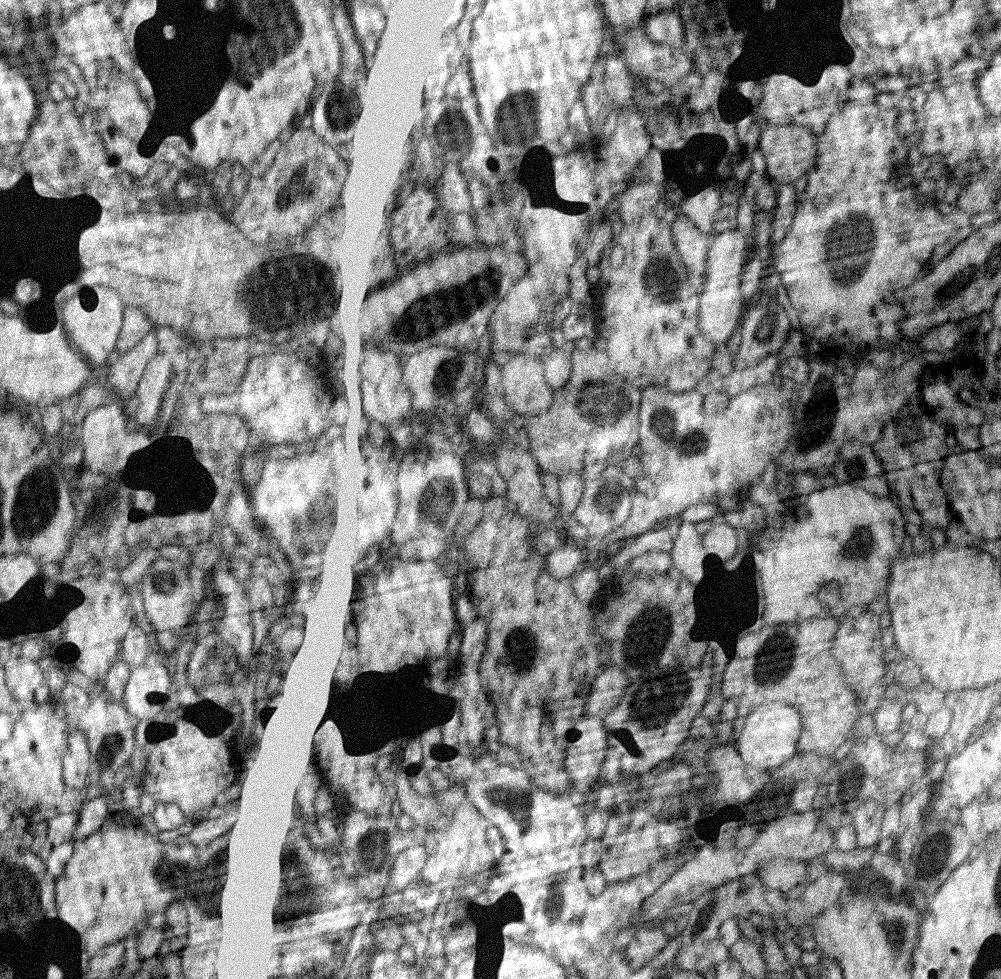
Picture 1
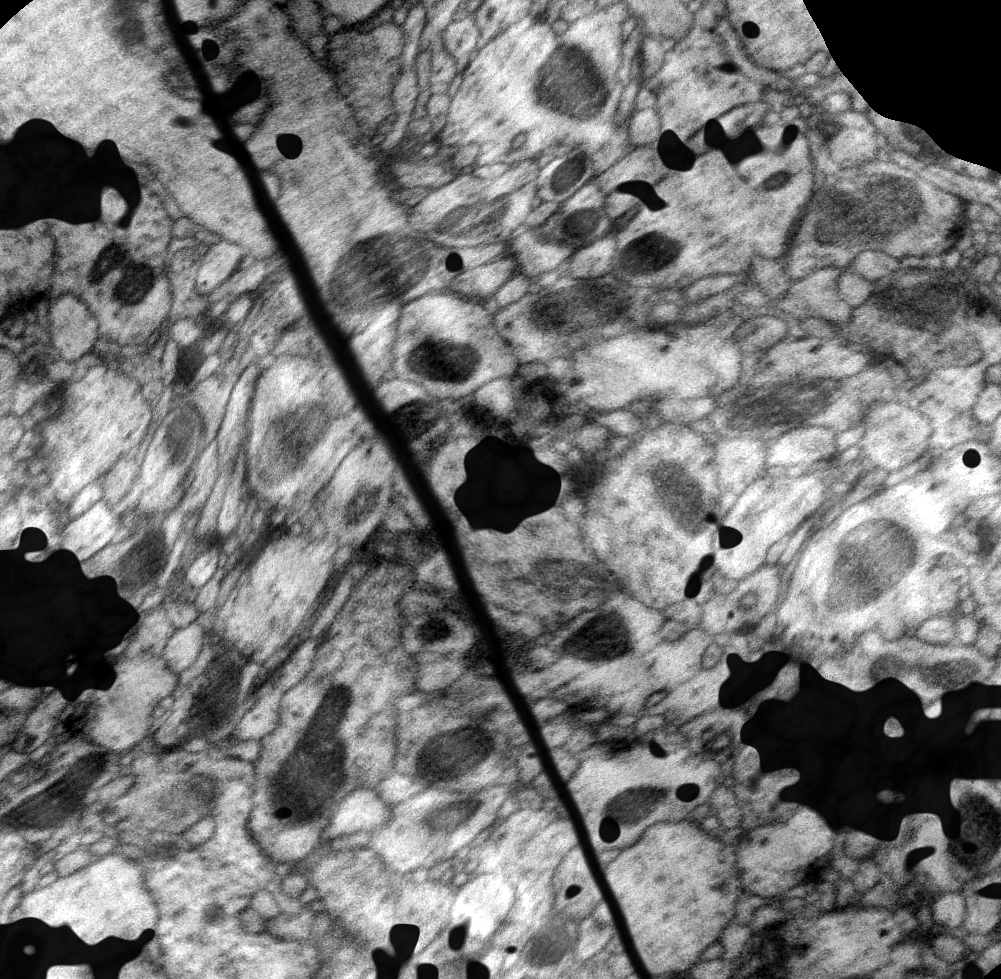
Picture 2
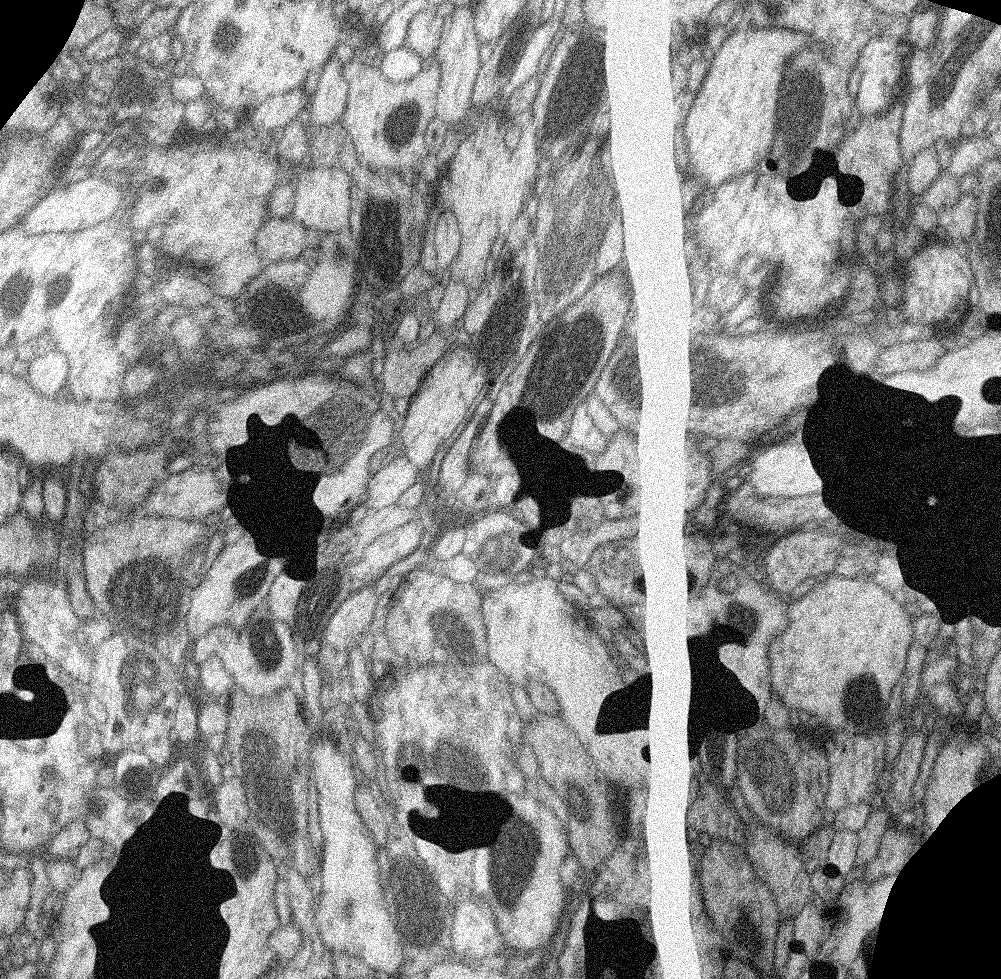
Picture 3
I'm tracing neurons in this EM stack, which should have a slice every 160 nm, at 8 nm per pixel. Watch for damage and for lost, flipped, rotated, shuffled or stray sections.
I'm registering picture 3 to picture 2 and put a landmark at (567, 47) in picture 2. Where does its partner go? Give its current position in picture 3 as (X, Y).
(21, 792)

